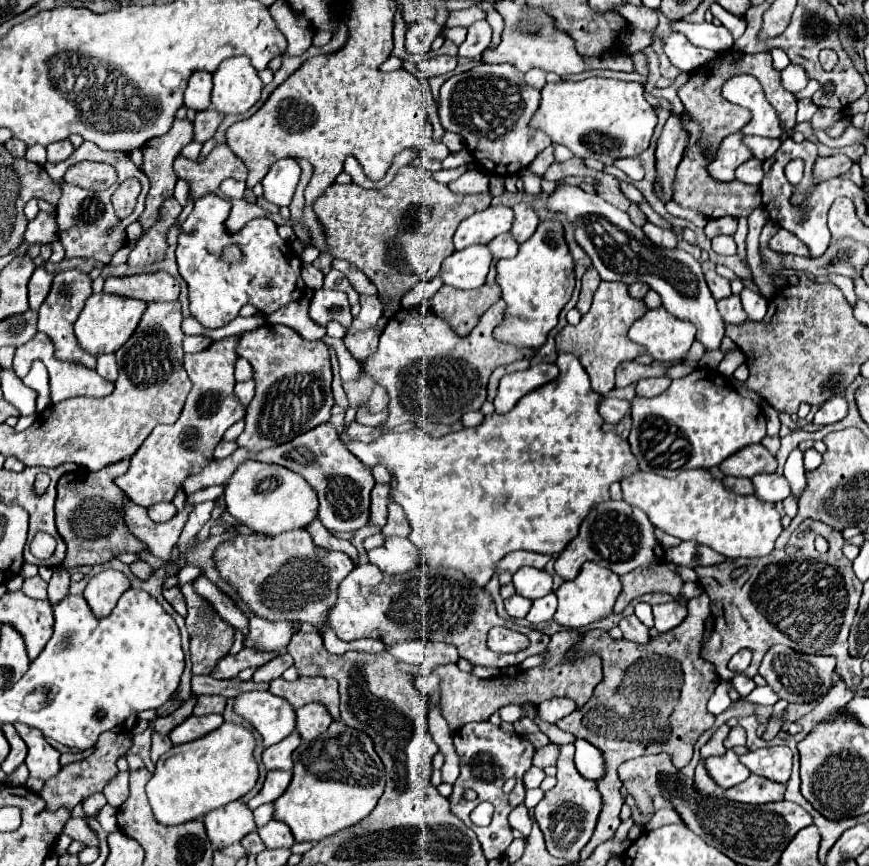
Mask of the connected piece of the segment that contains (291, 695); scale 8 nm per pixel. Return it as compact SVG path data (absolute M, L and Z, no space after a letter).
M299 677L295 681L285 681L285 679L275 679L271 681L273 695L285 697L295 709L307 703L323 703L333 719L339 719L339 691L337 691L337 681L335 679L325 679L325 677Z

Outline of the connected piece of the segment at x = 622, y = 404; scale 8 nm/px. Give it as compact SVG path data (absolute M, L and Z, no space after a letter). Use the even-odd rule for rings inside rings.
M603 397L599 403L599 415L603 415L603 421L607 423L619 423L629 413L629 407L631 407L629 401Z

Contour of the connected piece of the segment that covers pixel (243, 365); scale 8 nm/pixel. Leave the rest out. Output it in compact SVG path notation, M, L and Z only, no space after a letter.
M239 357L235 364L235 379L237 382L243 382L253 378L253 368L243 357Z

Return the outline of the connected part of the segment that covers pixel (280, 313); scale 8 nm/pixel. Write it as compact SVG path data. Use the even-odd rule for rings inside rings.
M302 298L295 301L295 303L289 303L281 309L277 309L275 313L271 315L265 315L265 321L267 323L281 323L281 325L287 325L291 329L295 329L303 339L309 339L309 341L317 341L325 335L325 329L323 327L317 327L311 319L309 319L308 308L309 299Z

